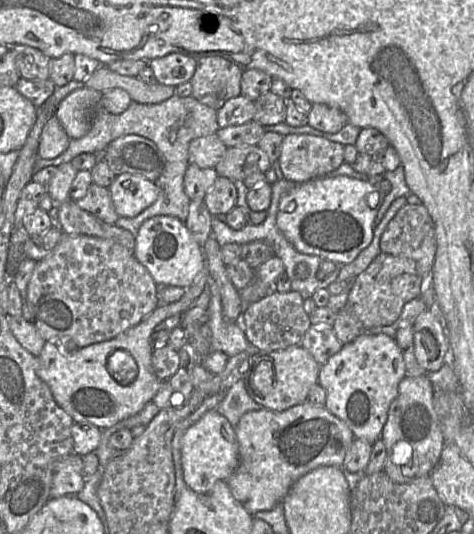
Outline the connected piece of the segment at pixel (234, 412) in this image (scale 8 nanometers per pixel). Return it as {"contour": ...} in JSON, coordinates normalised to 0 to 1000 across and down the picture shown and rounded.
{"contour":[[[508,710],[475,734],[475,745],[456,766],[462,775],[483,787],[496,803],[508,781],[519,772],[553,764],[557,762],[538,753],[523,738],[517,713]]]}

